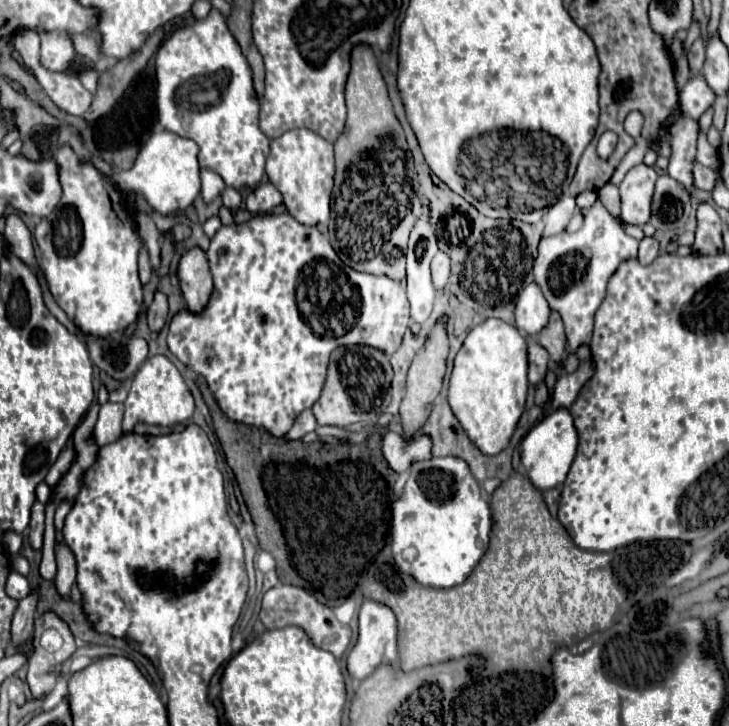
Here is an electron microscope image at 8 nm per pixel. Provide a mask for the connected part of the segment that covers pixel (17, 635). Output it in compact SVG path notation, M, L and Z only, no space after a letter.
M31 591L25 599L19 601L19 607L17 607L15 617L13 617L13 627L11 627L11 635L13 635L15 645L23 645L25 637L29 637L29 633L33 631L37 601L39 601L37 591Z

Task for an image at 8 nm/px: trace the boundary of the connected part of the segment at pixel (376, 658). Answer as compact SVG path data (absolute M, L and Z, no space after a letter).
M365 599L359 611L359 639L347 657L347 669L351 677L365 679L379 663L385 661L397 661L397 617L387 605L377 603L373 599Z

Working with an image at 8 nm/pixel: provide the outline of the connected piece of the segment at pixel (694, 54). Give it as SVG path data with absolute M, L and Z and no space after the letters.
M699 37L697 41L693 41L691 49L689 49L689 67L691 67L691 75L699 75L705 63L705 41Z

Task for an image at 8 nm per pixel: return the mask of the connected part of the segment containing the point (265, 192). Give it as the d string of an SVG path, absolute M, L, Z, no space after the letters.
M263 183L251 191L251 195L245 201L245 207L255 215L263 215L263 213L271 213L281 203L283 203L283 195L271 183Z

